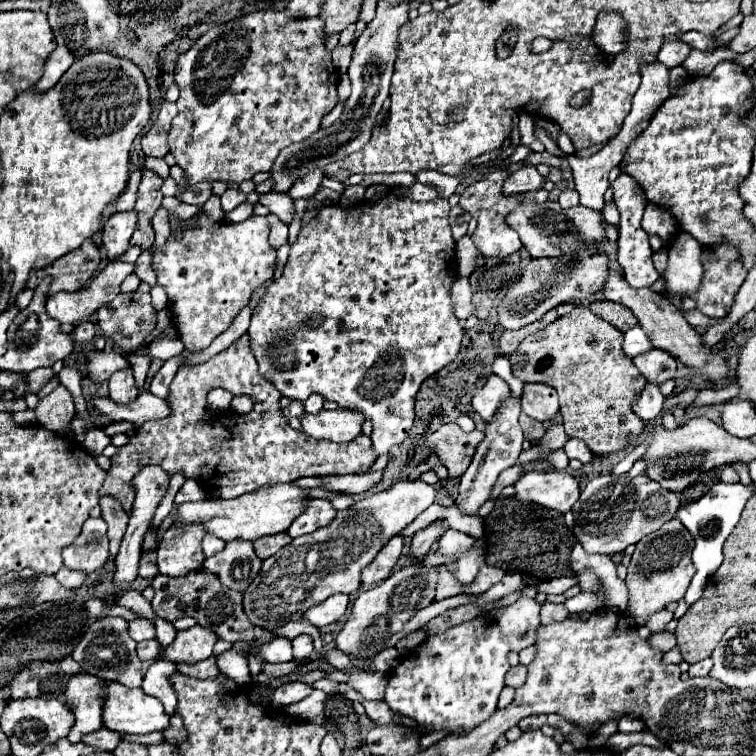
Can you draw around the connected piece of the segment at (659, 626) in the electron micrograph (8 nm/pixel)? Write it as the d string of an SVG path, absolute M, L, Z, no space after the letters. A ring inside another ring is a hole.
M658 611L656 615L652 615L650 619L648 619L648 623L646 623L646 627L652 631L652 633L658 633L658 631L664 631L666 629L666 625L672 621L672 613L670 611Z

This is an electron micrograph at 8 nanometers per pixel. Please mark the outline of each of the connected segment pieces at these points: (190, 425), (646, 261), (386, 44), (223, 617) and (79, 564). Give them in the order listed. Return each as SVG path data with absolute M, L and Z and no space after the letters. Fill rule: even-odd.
M242 335L206 363L182 365L170 385L166 401L172 407L172 415L138 427L138 433L130 439L130 443L120 447L112 457L112 467L100 489L100 495L114 495L126 511L130 511L134 499L132 477L144 465L160 465L170 475L182 471L186 477L202 481L202 485L212 489L216 497L232 499L260 487L288 483L298 477L364 473L376 461L376 453L370 449L370 437L366 435L358 435L348 443L332 443L312 439L306 433L292 429L278 409L278 389L258 373L248 335ZM214 387L222 387L232 395L254 397L254 411L248 415L220 411L214 413L214 421L210 419L208 423L200 423L206 411L206 395Z
M622 173L614 183L614 199L620 211L620 237L618 237L618 263L624 271L624 279L630 283L630 287L634 289L642 289L642 287L652 287L652 283L660 277L654 263L652 263L652 249L648 243L648 233L640 227L642 221L642 213L646 207L646 197L644 191L640 189L640 185L626 173Z
M384 1L378 3L376 17L372 23L364 29L360 39L354 45L354 55L348 67L348 77L352 85L352 93L344 103L344 111L336 123L332 123L326 129L318 129L312 133L308 139L300 143L292 143L284 151L280 151L276 163L272 165L270 179L274 181L276 193L288 193L292 183L302 177L308 171L314 169L324 169L328 163L332 163L334 157L344 159L352 153L358 153L368 141L370 133L376 125L376 115L382 109L384 99L388 97L388 87L390 87L390 77L394 71L394 59L396 59L396 37L398 29L408 21L408 3L400 5L388 5Z
M190 571L184 577L168 577L168 575L156 575L152 581L154 597L152 597L152 609L156 617L166 621L178 621L182 617L194 617L200 625L214 631L224 641L250 641L254 637L254 625L248 623L248 617L242 609L242 593L232 591L224 587L216 575L208 571Z
M90 517L82 533L76 537L74 543L64 547L62 559L64 565L70 569L82 569L92 573L100 569L108 559L108 537L106 537L106 523L102 517Z

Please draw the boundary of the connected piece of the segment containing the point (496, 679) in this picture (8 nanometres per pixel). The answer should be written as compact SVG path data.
M472 619L466 621L462 625L456 625L440 635L432 635L428 637L420 647L418 647L418 657L408 657L404 659L392 673L390 673L390 681L386 687L386 697L384 701L388 703L388 707L398 713L404 715L412 721L418 723L418 727L424 733L432 733L432 731L450 731L450 733L458 733L458 735L466 735L470 729L478 727L482 721L486 721L492 711L496 709L498 703L498 695L504 687L504 675L510 669L510 663L506 659L508 655L508 645L500 635L500 629L494 621L480 621L480 619Z

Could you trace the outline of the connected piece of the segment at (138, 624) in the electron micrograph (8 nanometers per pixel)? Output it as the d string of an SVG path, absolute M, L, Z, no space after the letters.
M144 617L130 621L128 631L130 631L130 637L132 637L134 641L146 641L146 639L154 639L154 637L156 637L156 627L154 627L154 623L152 623L150 619L144 619Z

